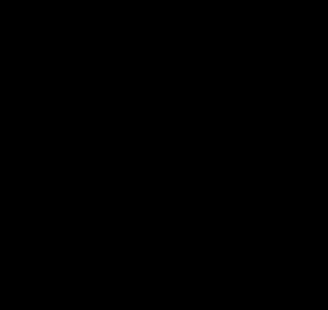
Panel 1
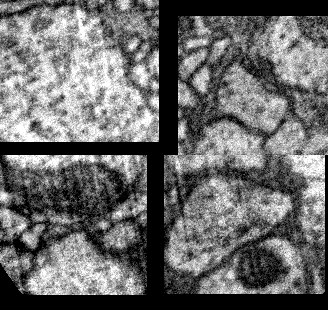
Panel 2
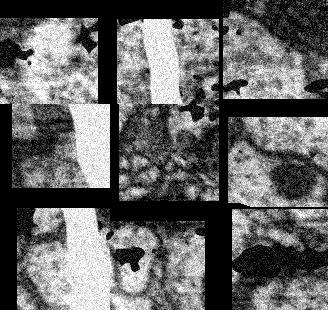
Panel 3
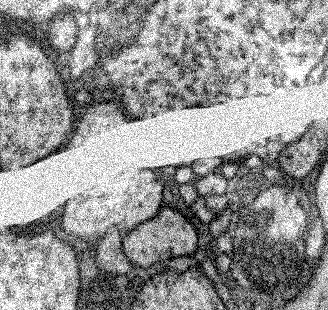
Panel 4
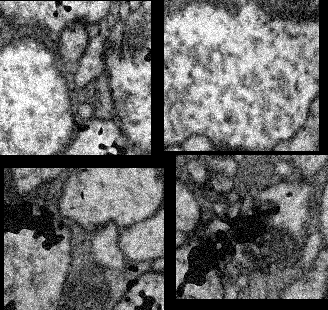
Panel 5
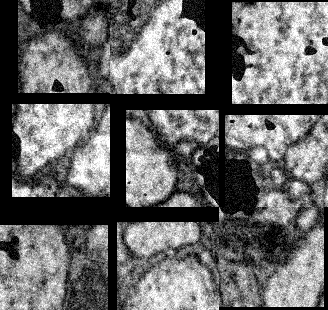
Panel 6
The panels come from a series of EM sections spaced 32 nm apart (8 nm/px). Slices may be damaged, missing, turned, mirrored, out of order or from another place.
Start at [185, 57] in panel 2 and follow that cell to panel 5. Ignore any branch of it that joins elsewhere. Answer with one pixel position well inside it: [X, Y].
[219, 183]

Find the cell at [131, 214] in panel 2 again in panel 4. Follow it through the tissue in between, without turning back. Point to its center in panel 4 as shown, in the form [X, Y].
[86, 56]

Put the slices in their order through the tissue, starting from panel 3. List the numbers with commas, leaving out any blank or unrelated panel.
3, 5, 4, 6, 2

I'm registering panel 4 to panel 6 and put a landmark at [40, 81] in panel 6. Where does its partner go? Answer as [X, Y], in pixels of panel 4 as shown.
[10, 95]

